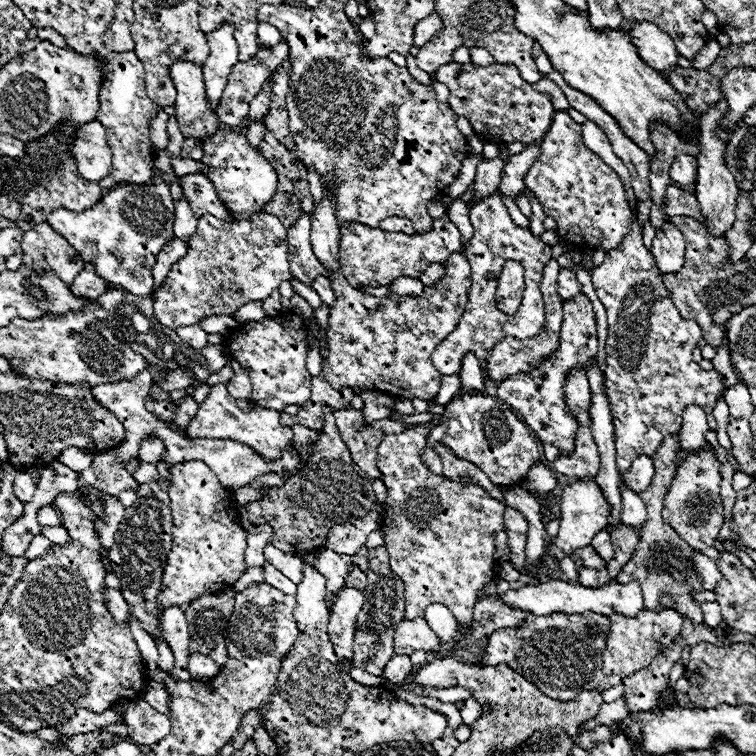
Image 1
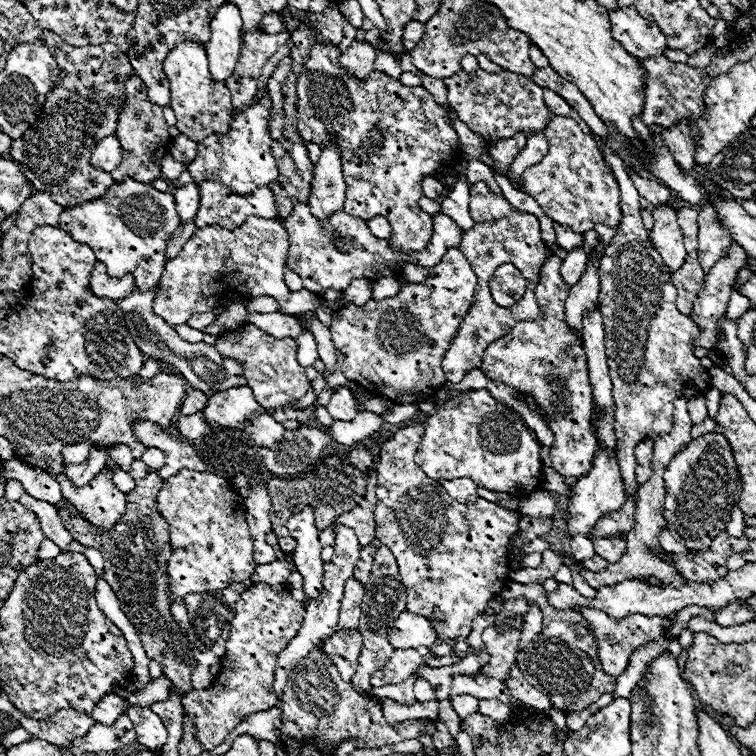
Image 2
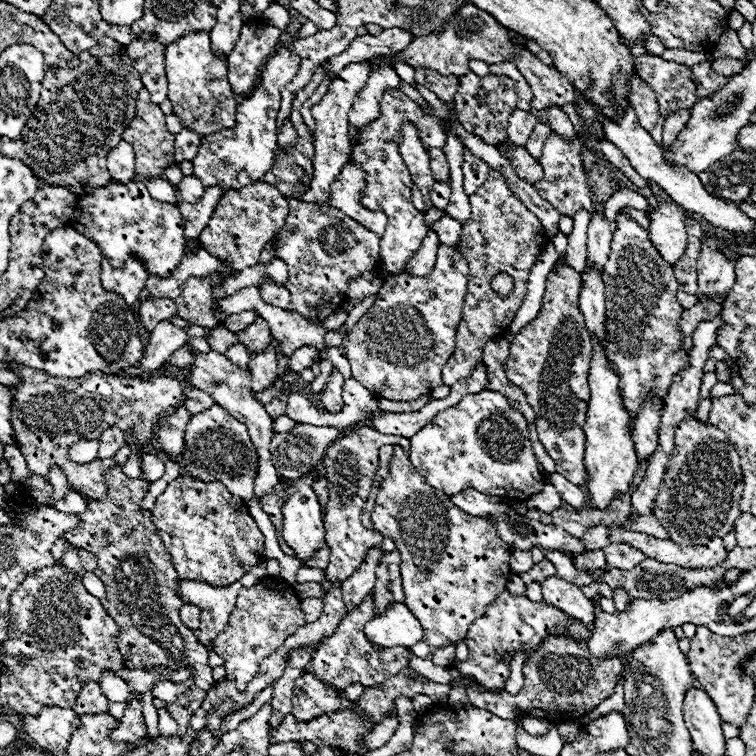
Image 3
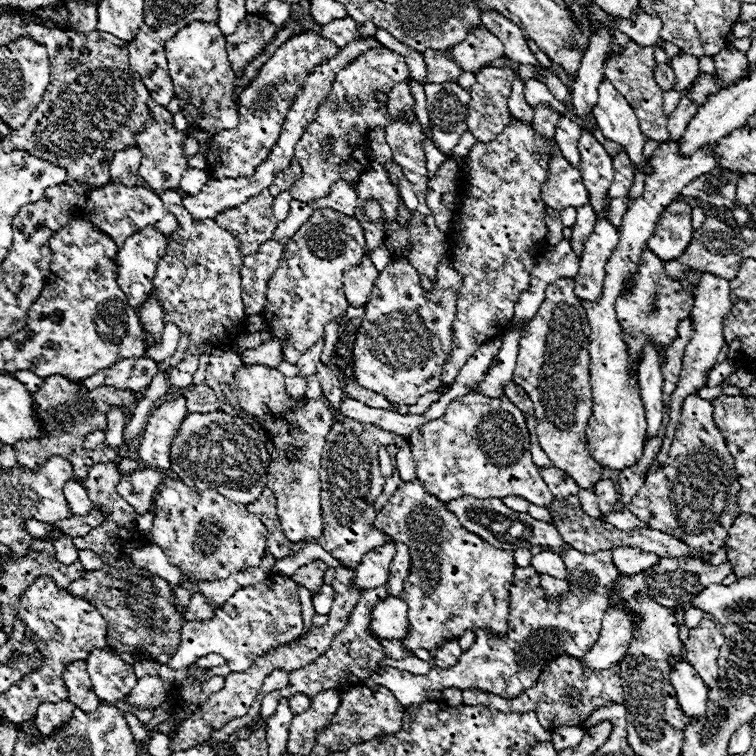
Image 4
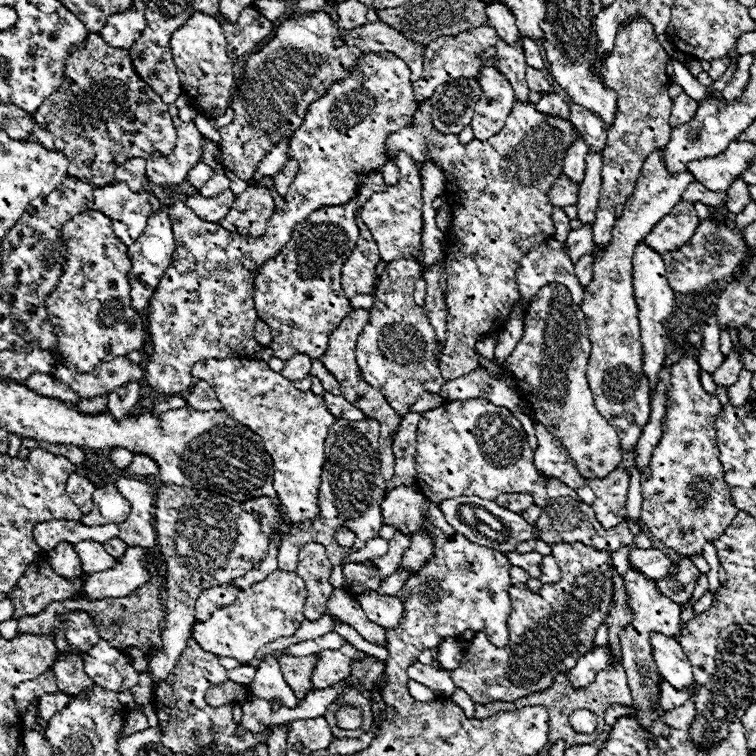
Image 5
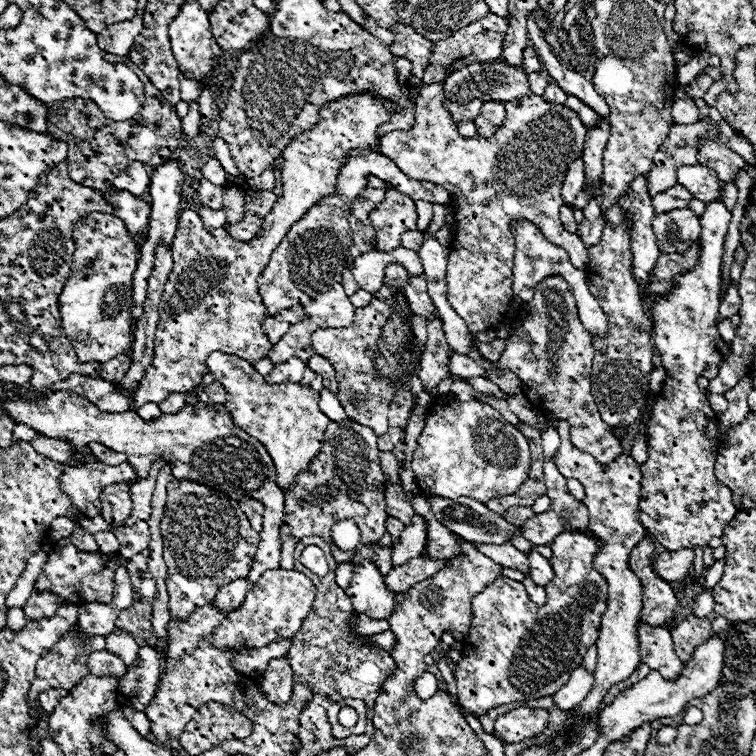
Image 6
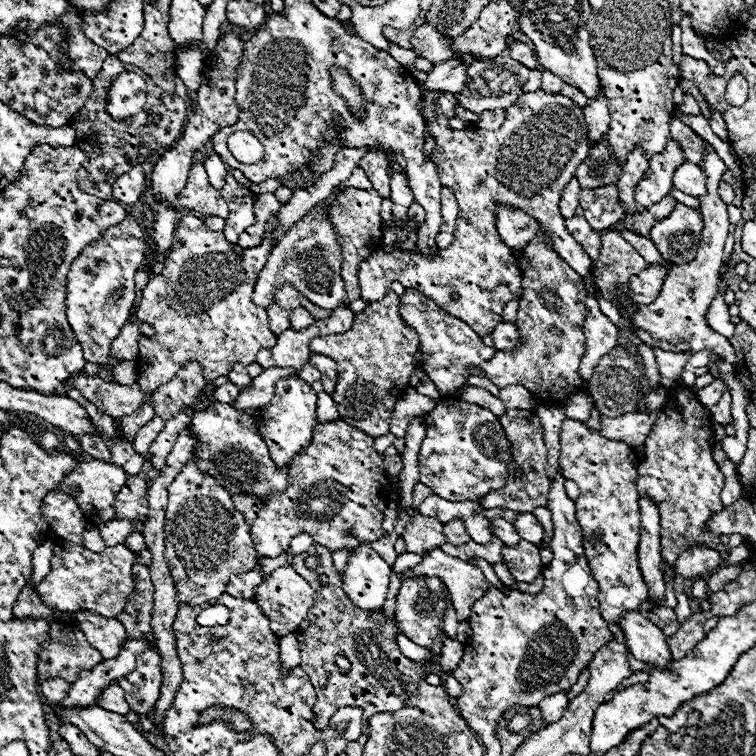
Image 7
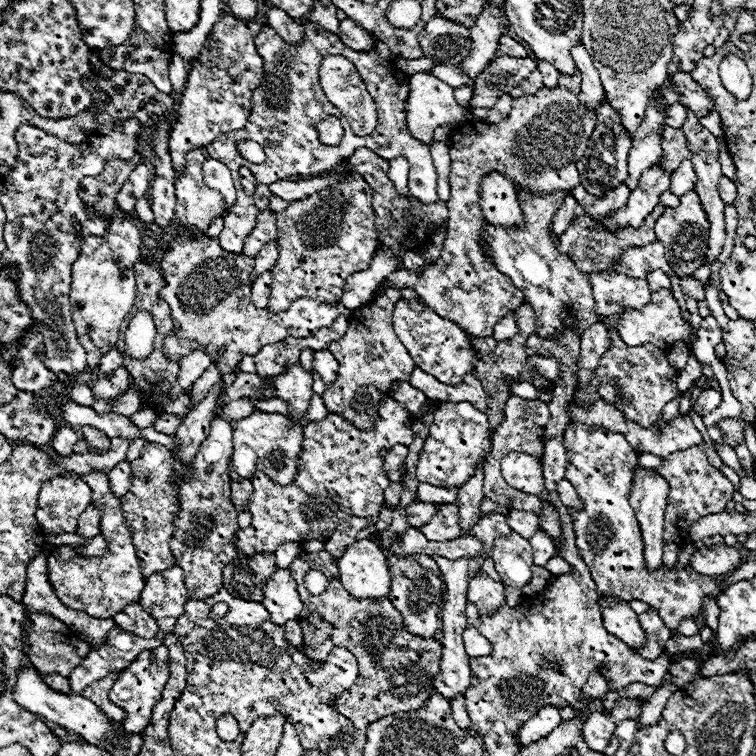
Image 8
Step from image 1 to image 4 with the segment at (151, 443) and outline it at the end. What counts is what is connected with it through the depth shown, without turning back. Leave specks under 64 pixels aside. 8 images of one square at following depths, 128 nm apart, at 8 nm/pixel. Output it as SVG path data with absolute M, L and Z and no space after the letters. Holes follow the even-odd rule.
M142 468L142 470L136 470L134 474L128 474L124 476L116 490L122 494L122 498L134 506L136 514L144 514L150 510L150 504L152 504L152 496L156 494L160 486L160 470L154 470L154 468Z

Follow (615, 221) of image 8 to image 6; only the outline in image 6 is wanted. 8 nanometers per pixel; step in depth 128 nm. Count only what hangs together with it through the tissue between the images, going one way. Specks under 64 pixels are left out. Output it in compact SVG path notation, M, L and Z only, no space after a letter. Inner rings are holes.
M710 118L704 122L694 122L692 126L680 126L680 124L672 126L666 142L654 154L652 170L646 176L650 196L656 196L656 194L676 186L676 168L678 166L696 164L698 138L702 138L702 136L710 138L710 140L718 138L716 126L710 122Z

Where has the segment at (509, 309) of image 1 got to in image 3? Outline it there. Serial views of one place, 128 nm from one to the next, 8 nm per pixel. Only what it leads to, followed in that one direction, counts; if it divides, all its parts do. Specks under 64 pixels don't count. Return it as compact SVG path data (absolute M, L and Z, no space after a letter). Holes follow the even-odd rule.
M500 274L500 276L494 276L494 280L492 280L492 288L500 294L500 296L508 296L510 292L512 292L512 280L510 280L510 276L506 276L506 274Z

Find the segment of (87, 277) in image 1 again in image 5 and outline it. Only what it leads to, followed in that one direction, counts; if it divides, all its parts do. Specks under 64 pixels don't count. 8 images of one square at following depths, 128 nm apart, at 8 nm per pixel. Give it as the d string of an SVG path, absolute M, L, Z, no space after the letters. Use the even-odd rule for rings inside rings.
M162 206L158 210L158 214L150 214L148 218L148 226L144 230L144 234L132 244L128 246L128 256L132 260L132 270L130 270L130 296L132 296L132 306L140 312L148 306L148 300L156 288L156 284L152 284L154 280L160 280L162 274L166 272L166 268L172 264L172 254L174 254L174 234L172 234L172 222L168 218L168 206Z

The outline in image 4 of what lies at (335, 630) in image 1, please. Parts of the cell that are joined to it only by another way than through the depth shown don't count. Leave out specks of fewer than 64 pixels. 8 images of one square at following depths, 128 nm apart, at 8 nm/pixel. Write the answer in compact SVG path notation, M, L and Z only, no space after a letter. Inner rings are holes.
M396 540L386 542L384 546L378 546L376 550L370 550L364 554L360 566L356 568L356 578L354 584L362 590L376 588L380 584L386 584L388 580L388 566L396 554Z

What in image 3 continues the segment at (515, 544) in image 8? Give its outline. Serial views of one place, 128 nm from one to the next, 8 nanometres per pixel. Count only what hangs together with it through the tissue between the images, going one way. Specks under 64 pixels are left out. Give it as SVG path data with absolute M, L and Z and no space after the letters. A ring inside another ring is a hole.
M550 576L542 582L542 594L544 594L544 602L552 604L554 608L564 610L566 614L570 614L574 618L580 618L586 624L590 624L594 620L594 616L592 616L594 606L576 584Z

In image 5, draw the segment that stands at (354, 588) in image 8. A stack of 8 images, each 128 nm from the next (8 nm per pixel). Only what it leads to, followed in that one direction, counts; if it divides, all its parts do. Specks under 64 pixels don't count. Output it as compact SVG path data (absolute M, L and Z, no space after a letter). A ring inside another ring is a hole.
M364 590L356 596L356 602L364 610L370 622L382 628L396 628L404 616L404 604L398 596L384 596L376 590Z

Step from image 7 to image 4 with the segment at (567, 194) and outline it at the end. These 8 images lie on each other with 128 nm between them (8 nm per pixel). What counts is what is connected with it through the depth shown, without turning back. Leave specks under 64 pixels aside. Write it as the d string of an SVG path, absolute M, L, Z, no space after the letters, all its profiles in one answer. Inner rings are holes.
M562 116L558 126L556 126L556 136L554 136L560 152L564 154L564 158L568 158L568 162L572 162L572 166L580 168L580 152L578 152L578 140L580 140L580 128L576 122L572 122L570 118Z

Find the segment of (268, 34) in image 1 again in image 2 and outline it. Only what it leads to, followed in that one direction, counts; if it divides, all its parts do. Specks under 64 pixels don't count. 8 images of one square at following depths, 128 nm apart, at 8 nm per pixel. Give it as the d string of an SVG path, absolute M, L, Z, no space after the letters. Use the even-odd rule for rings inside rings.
M268 12L268 14L264 14L264 18L262 18L260 24L262 24L260 28L262 28L266 34L278 34L278 32L284 30L282 18L280 18L280 14L276 14L276 12Z

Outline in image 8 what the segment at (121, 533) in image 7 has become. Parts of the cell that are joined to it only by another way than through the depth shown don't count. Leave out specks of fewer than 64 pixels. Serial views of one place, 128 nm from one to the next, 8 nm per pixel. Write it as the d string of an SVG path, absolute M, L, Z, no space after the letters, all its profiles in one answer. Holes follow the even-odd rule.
M98 534L96 538L88 540L84 546L74 546L74 548L82 556L100 556L100 554L106 552L106 540L104 540L102 534Z

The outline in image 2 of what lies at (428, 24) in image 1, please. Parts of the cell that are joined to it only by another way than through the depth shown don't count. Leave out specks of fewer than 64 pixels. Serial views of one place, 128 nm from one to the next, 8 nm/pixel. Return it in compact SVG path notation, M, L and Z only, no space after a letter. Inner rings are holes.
M408 22L408 26L404 26L402 30L402 46L406 52L410 52L424 36L424 24L422 22Z

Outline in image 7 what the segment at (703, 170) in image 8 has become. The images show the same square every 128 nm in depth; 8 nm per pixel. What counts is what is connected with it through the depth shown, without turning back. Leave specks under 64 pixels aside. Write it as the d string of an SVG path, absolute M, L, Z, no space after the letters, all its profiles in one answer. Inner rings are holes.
M706 144L700 168L706 174L706 190L708 190L704 196L700 196L700 214L704 218L700 250L692 262L674 266L672 272L664 278L664 284L656 302L648 306L640 306L630 320L632 320L634 330L648 332L650 338L656 340L654 346L662 350L672 350L672 352L698 352L704 348L716 350L710 358L710 366L720 370L720 373L730 373L736 371L736 366L726 362L722 354L734 354L734 348L730 346L728 338L712 332L706 324L706 308L710 306L710 302L714 300L718 292L718 270L724 260L724 244L730 232L728 210L726 210L726 204L718 196L718 184L722 180L722 172L726 170L726 164L720 160L714 146Z

